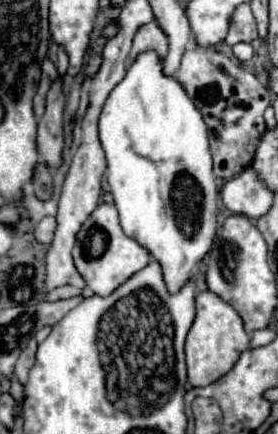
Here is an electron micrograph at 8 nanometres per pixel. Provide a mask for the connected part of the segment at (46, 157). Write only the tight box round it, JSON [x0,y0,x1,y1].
[38,79,64,169]

